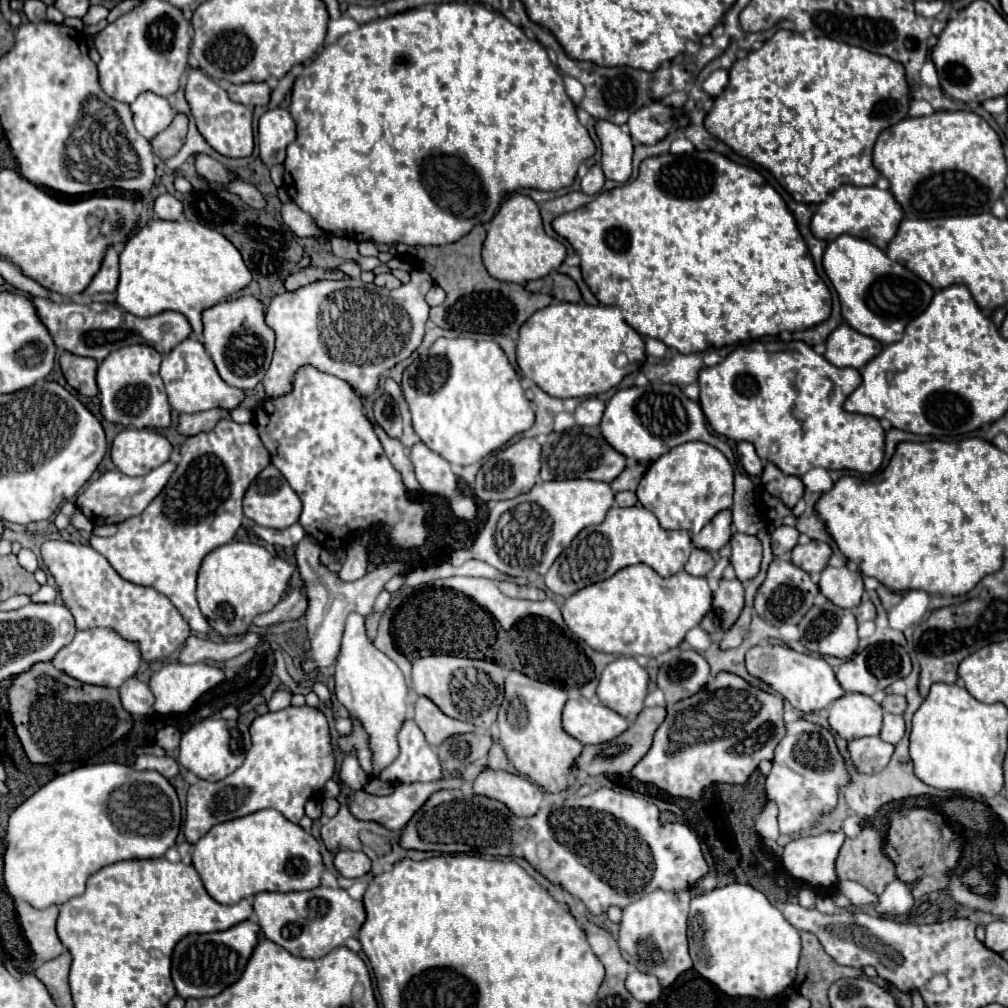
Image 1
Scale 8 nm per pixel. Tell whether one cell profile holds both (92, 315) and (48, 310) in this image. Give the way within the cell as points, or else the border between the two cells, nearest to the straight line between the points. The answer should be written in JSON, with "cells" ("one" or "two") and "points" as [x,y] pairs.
{"cells":"one","points":[[72,307]]}

